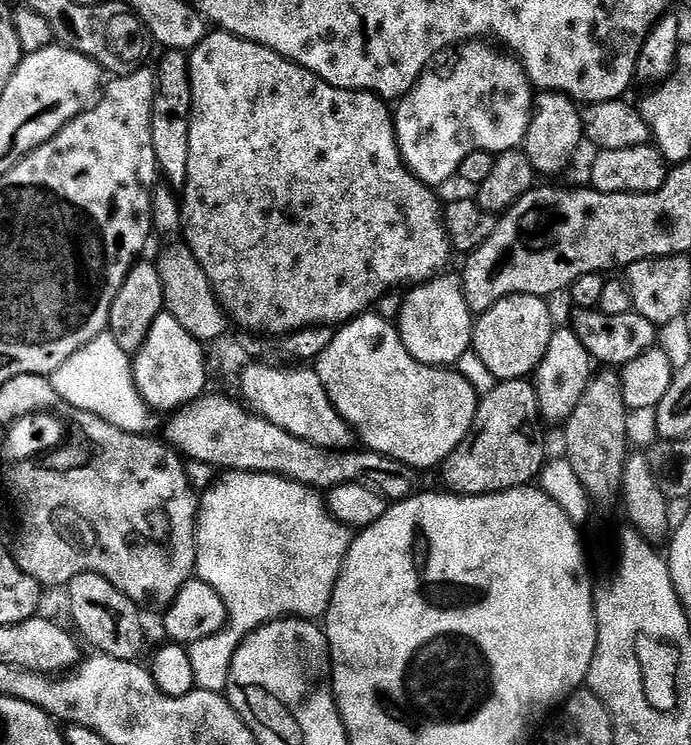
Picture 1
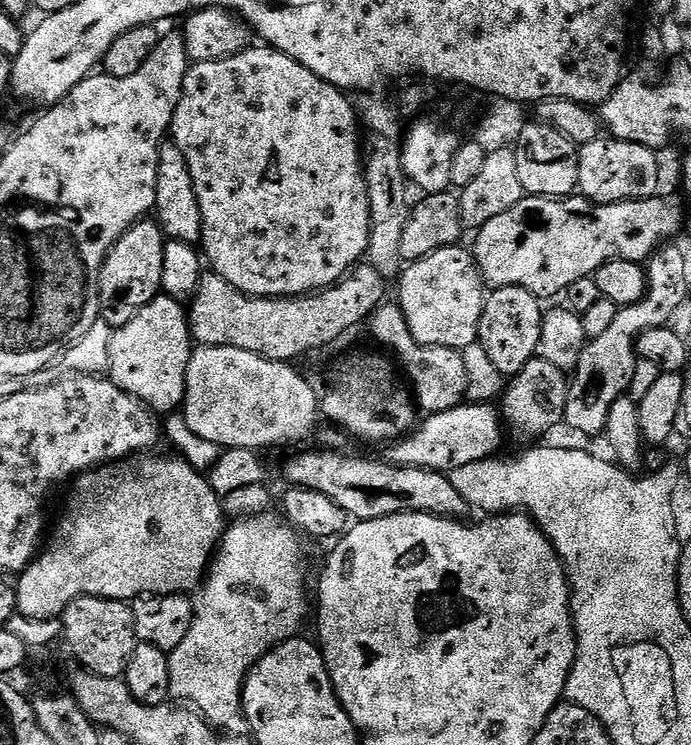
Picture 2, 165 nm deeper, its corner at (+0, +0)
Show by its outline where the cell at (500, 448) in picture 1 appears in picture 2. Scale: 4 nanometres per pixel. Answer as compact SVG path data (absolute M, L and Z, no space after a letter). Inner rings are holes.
M542 359L531 360L522 366L518 375L507 381L502 393L502 419L524 440L536 440L564 424L564 411L568 401L569 377L558 366Z

